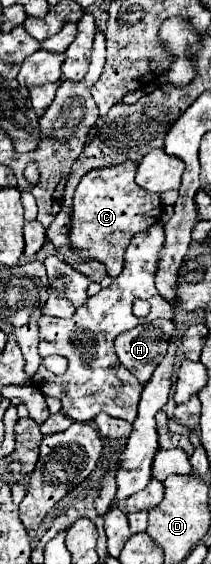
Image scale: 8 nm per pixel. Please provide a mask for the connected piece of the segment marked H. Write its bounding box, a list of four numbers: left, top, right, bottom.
[115,320,175,384]

